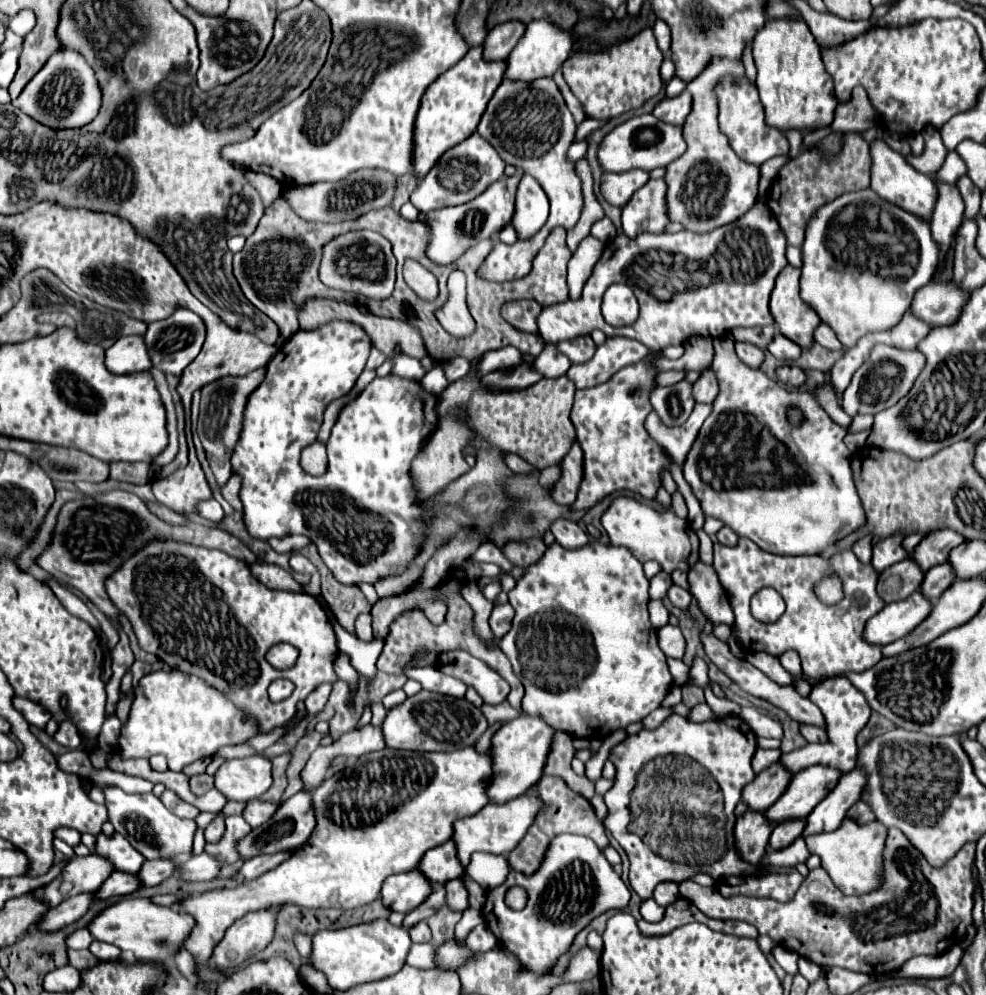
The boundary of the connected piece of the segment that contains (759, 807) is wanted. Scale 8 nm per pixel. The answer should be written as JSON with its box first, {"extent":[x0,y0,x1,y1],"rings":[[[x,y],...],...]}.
{"extent":[742,763,792,811],"rings":[[[774,763],[758,773],[754,781],[742,789],[742,801],[748,805],[750,811],[766,811],[784,793],[790,779],[792,775],[788,775],[782,765]]]}

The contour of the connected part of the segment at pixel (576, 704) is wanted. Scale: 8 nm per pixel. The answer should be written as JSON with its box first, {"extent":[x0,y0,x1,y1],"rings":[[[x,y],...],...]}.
{"extent":[498,541,672,739],"rings":[[[590,541],[578,549],[564,549],[560,543],[552,543],[536,563],[526,567],[524,575],[516,581],[514,589],[508,591],[508,601],[514,607],[516,617],[512,621],[512,629],[498,641],[498,645],[506,653],[506,657],[510,659],[514,673],[518,675],[518,679],[522,681],[522,685],[526,689],[526,695],[522,699],[524,713],[544,719],[552,729],[566,731],[574,739],[592,739],[592,737],[602,739],[602,737],[608,737],[610,733],[614,733],[616,729],[622,729],[622,727],[646,717],[650,711],[660,707],[662,699],[670,691],[672,675],[670,675],[668,665],[666,665],[666,655],[658,647],[656,629],[650,625],[648,609],[646,609],[646,605],[648,605],[648,579],[644,577],[642,563],[632,555],[630,549],[614,547],[610,543],[600,543],[600,541]]]}

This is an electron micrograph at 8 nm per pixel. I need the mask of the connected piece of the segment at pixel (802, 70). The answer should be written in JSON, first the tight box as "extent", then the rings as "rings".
{"extent":[752,19,838,131],"rings":[[[768,19],[752,39],[752,53],[758,69],[756,87],[768,125],[782,131],[792,127],[810,131],[832,123],[838,103],[832,77],[828,77],[828,71],[824,69],[820,47],[804,19]]]}

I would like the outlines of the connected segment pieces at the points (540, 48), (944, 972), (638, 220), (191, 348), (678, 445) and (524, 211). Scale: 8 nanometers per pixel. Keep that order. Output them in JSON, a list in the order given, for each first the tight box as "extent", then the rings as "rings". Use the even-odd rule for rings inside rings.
[{"extent":[504,19,572,81],"rings":[[[544,19],[530,21],[526,25],[522,37],[518,39],[514,49],[510,51],[510,55],[504,59],[506,61],[504,79],[536,81],[540,77],[552,77],[562,67],[562,63],[570,57],[570,49],[572,49],[572,37],[568,31],[562,31]]]},{"extent":[896,945,964,979],"rings":[[[956,945],[952,949],[946,949],[944,953],[912,957],[896,971],[896,975],[898,977],[916,977],[916,979],[918,977],[922,977],[922,979],[950,977],[962,959],[962,953],[964,951],[960,949],[960,945]]]},{"extent":[622,179,668,237],"rings":[[[650,179],[622,209],[624,235],[636,237],[644,231],[662,233],[666,223],[668,217],[664,217],[664,179]]]},{"extent":[144,309,206,377],"rings":[[[176,309],[172,317],[150,323],[148,331],[144,335],[144,341],[148,347],[148,355],[152,359],[152,365],[158,367],[160,371],[164,371],[166,375],[178,377],[200,353],[204,337],[206,337],[206,327],[202,323],[202,319],[196,313],[192,313],[190,309]]]},{"extent":[646,403,712,465],"rings":[[[696,403],[692,415],[688,417],[688,421],[680,427],[666,427],[660,423],[658,415],[652,411],[648,417],[646,417],[646,431],[650,433],[650,437],[660,443],[662,447],[668,449],[668,453],[674,457],[674,461],[678,465],[684,463],[684,457],[688,453],[688,449],[692,447],[702,423],[706,421],[706,417],[710,415],[712,407],[708,403]]]},{"extent":[512,175,548,239],"rings":[[[524,175],[518,193],[516,193],[516,209],[512,217],[512,227],[516,229],[518,239],[530,239],[548,219],[548,197],[540,183]]]}]

